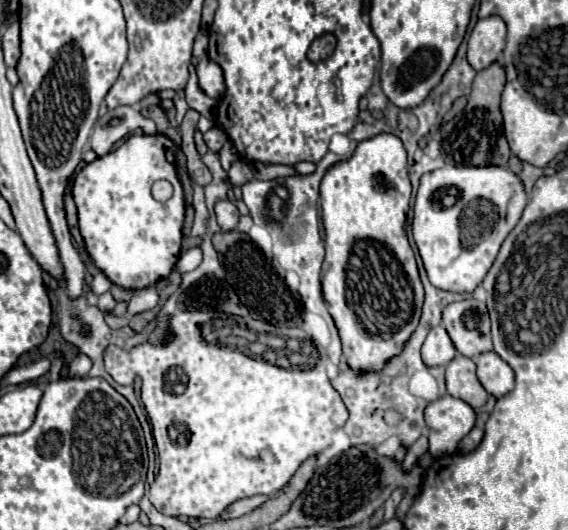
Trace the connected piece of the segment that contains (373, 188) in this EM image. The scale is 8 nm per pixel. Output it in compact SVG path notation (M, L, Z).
M378 134L366 142L358 142L354 156L332 166L320 184L322 222L328 240L322 266L322 294L328 304L328 312L336 322L346 362L356 372L380 372L404 350L420 324L424 288L404 230L408 202L410 178L406 150L394 134Z

